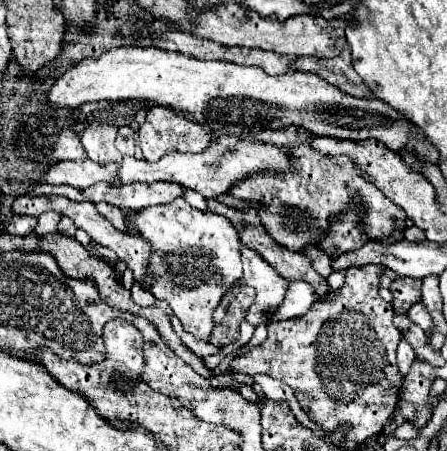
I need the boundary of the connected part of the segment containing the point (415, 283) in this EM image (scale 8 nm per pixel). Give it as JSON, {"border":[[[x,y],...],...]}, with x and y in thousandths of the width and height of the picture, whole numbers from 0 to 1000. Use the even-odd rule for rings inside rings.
{"border":[[[913,614],[886,619],[872,636],[872,645],[881,654],[881,663],[877,663],[881,690],[908,694],[931,667],[940,667],[940,636],[944,636],[940,619],[913,619]]]}

